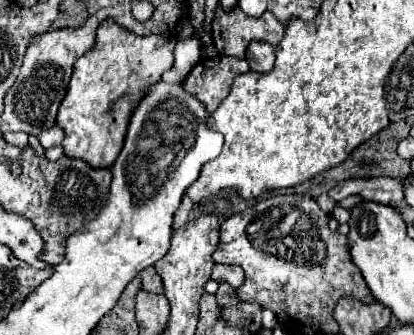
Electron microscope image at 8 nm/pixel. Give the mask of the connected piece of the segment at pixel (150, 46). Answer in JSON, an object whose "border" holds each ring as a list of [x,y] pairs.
{"border":[[[114,20],[96,30],[96,46],[74,62],[66,96],[56,114],[56,126],[64,130],[64,156],[80,158],[90,168],[110,168],[122,150],[132,108],[150,84],[174,66],[174,36],[134,36]]]}

